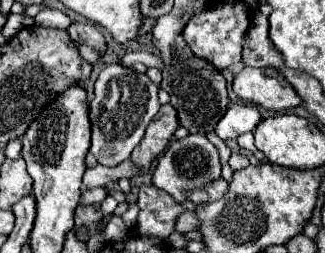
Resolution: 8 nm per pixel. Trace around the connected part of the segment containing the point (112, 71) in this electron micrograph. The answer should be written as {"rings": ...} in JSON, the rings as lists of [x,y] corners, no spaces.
{"rings":[[[107,65],[97,81],[95,81],[95,97],[89,103],[89,119],[91,119],[91,153],[101,165],[115,167],[121,161],[131,157],[135,145],[143,139],[145,129],[159,113],[159,87],[145,75],[135,69],[127,69],[121,65]]]}

